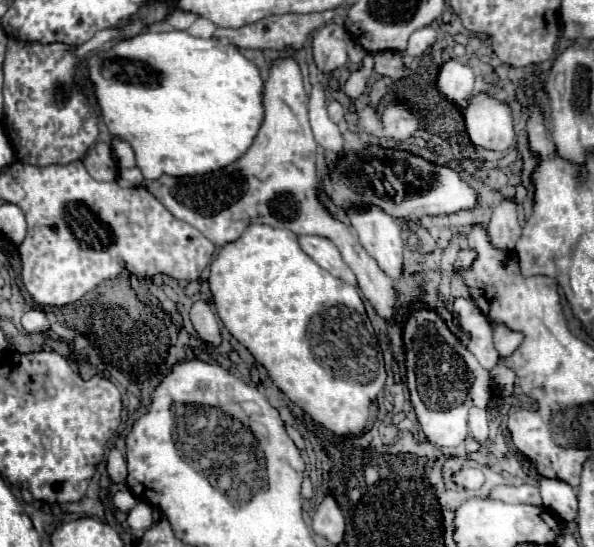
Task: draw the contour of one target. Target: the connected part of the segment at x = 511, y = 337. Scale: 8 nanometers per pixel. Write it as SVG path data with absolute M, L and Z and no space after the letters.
M490 324L492 328L492 338L494 338L494 346L498 350L498 356L510 356L521 345L523 334L512 331L504 325Z

